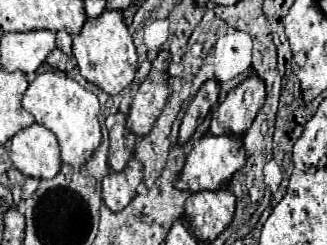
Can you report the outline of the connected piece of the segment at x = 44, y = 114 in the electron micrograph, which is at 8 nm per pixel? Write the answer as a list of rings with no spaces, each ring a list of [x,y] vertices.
[[[58,71],[40,73],[28,85],[24,99],[22,99],[22,107],[34,115],[36,123],[48,127],[58,137],[60,157],[64,163],[72,167],[84,165],[86,159],[90,159],[90,155],[98,149],[102,141],[100,123],[98,123],[98,113],[100,113],[98,97],[86,91],[74,79],[66,77],[64,73],[58,73]]]

